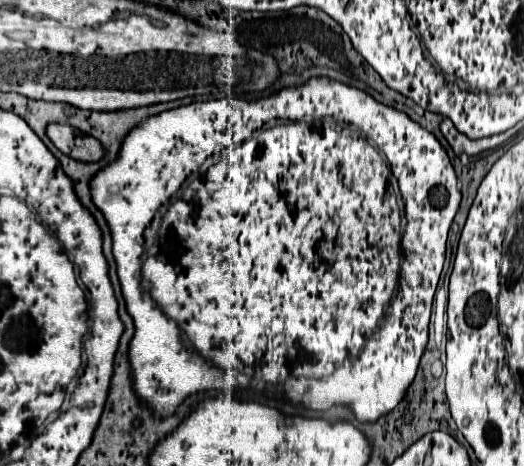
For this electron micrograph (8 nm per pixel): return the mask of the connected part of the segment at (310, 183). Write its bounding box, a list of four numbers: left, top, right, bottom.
[90,78,462,422]

